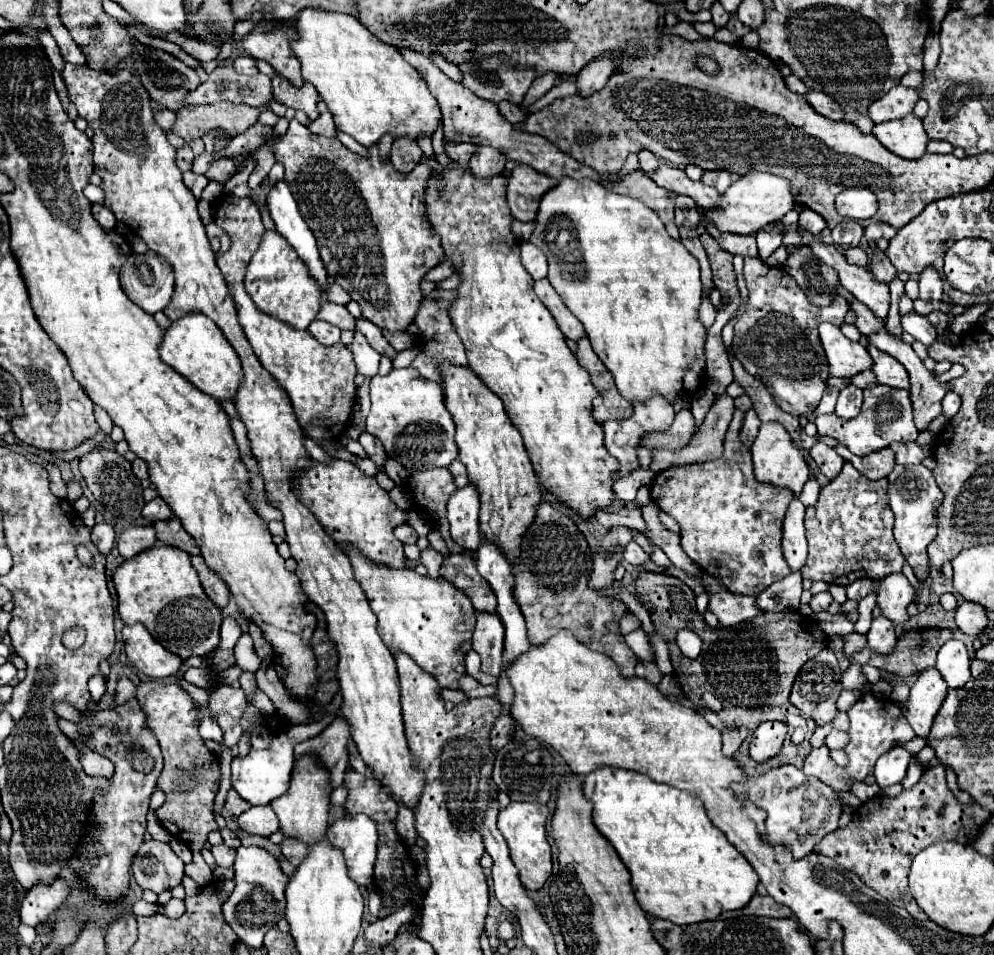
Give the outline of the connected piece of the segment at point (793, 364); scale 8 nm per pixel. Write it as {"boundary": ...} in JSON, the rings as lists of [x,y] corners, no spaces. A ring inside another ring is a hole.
{"boundary":[[[745,257],[743,277],[749,291],[749,301],[745,313],[735,323],[731,349],[747,373],[759,377],[767,385],[775,403],[783,411],[795,417],[805,415],[807,421],[815,421],[815,409],[829,379],[829,365],[817,327],[823,321],[839,327],[849,311],[849,303],[841,295],[837,295],[827,307],[809,303],[803,289],[799,289],[789,273],[779,267],[765,265],[759,257]]]}

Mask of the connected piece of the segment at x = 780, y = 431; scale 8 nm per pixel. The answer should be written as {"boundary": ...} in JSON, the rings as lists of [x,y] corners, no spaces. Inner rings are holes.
{"boundary":[[[761,423],[757,439],[751,447],[753,453],[753,465],[755,465],[755,479],[761,483],[769,483],[775,487],[789,489],[795,497],[801,493],[803,485],[807,483],[811,471],[803,459],[803,455],[795,449],[791,435],[785,431],[781,423]]]}

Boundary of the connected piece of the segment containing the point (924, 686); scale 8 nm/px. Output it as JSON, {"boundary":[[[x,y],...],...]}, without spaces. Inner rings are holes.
{"boundary":[[[927,669],[917,677],[915,685],[911,687],[909,701],[903,707],[903,713],[919,737],[929,735],[933,717],[937,715],[937,709],[941,709],[945,697],[947,685],[943,677],[937,673],[937,669]]]}

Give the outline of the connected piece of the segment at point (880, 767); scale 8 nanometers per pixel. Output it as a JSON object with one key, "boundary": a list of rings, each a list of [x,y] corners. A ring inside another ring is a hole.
{"boundary":[[[905,747],[889,749],[875,765],[875,779],[879,787],[889,787],[901,783],[909,765],[911,753]]]}

